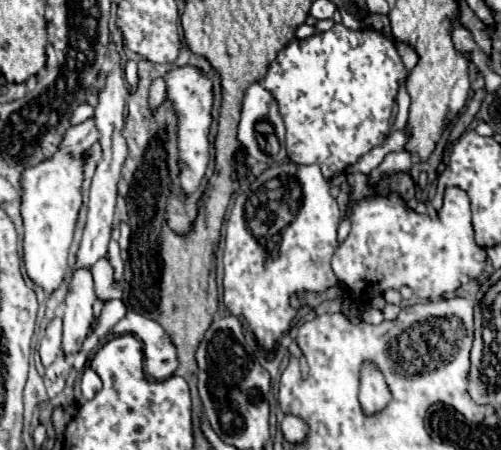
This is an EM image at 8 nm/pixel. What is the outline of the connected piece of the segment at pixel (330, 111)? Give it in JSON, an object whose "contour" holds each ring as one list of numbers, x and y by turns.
{"contour":[[335,23,333,29,323,31,323,33,319,33,319,35,311,35,311,37,307,37,307,39,293,39,293,41,279,53,277,61,271,63,271,67,269,67,269,71,267,71,267,77,263,79,263,89,267,89,267,91,273,95,273,99,277,101,279,113,281,113,283,123,285,123,285,129,287,129,287,133,285,133,287,157,289,157,293,163,297,163,297,165,311,165,311,163,319,165,319,169,321,169,321,173,323,173,325,179,331,179,331,177,335,177,335,175,339,175,339,173,345,173,345,169,347,169,349,165,353,165,357,159,361,159,365,153,369,153,373,147,377,147,377,145,381,145,381,143,385,141,387,133,391,131,389,119,391,119,391,115,393,115,393,103,395,103,395,97,397,97,399,81,403,81,405,77,407,77,407,71,405,71,405,67,403,67,403,61,401,61,397,49,395,49,395,43,393,43,391,39,387,39,385,35,381,35,381,33,375,33,375,31,369,31,369,29,351,31,351,29,347,29,343,23]]}

